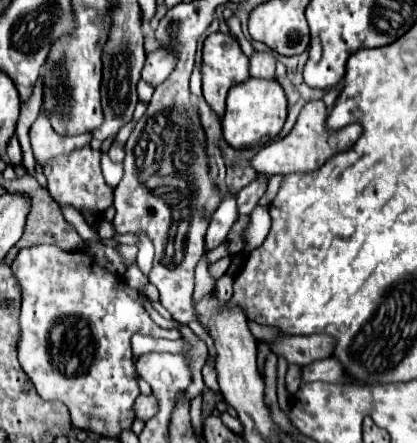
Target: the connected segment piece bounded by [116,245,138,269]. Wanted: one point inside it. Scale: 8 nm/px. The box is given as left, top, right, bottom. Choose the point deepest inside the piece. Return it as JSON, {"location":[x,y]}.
{"location":[128,254]}

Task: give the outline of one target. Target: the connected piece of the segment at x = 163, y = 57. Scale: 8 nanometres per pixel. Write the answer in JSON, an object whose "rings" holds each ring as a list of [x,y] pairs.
{"rings":[[[156,49],[146,55],[146,65],[142,69],[142,77],[154,87],[160,85],[176,67],[176,53],[168,53],[168,49]]]}

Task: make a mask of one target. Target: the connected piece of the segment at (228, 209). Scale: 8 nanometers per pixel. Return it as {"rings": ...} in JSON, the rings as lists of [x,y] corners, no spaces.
{"rings":[[[230,195],[220,203],[220,207],[216,209],[216,213],[210,221],[210,227],[208,227],[208,233],[206,233],[208,249],[214,249],[216,245],[220,245],[226,239],[226,235],[228,235],[228,231],[234,225],[236,219],[238,219],[236,195]]]}

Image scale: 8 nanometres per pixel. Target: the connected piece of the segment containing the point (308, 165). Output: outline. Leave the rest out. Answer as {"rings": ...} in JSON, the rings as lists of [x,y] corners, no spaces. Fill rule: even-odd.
{"rings":[[[310,101],[304,105],[302,113],[298,115],[298,121],[294,125],[294,129],[290,131],[290,135],[286,135],[284,139],[272,141],[270,145],[262,147],[256,157],[252,159],[252,167],[262,173],[262,175],[288,175],[288,173],[310,173],[316,171],[318,167],[322,167],[328,157],[336,155],[338,151],[350,149],[356,139],[360,137],[362,129],[360,123],[354,125],[346,125],[344,129],[338,131],[328,131],[326,129],[326,117],[328,117],[328,109],[322,101]]]}

